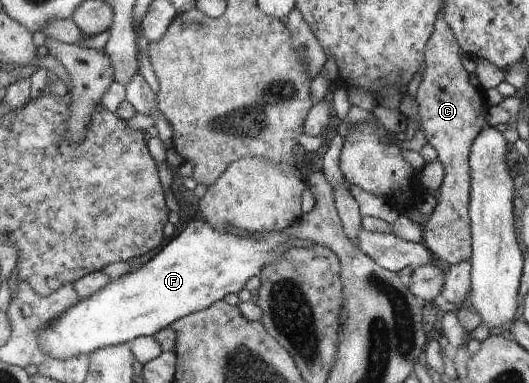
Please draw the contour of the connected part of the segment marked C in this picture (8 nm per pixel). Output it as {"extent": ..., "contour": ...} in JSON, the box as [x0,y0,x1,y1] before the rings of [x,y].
{"extent":[415,18,488,265],"contour":[[[437,18],[433,33],[430,35],[425,48],[425,69],[418,86],[415,101],[419,104],[419,116],[424,129],[427,143],[436,150],[437,160],[444,167],[444,178],[435,192],[437,204],[433,213],[424,216],[420,225],[423,229],[423,243],[434,253],[434,256],[446,260],[448,264],[455,265],[471,258],[471,220],[469,215],[470,194],[470,165],[469,154],[472,141],[478,133],[488,125],[481,110],[486,105],[484,91],[472,86],[468,81],[469,74],[461,63],[462,50],[455,40],[452,29],[443,18]]]}

